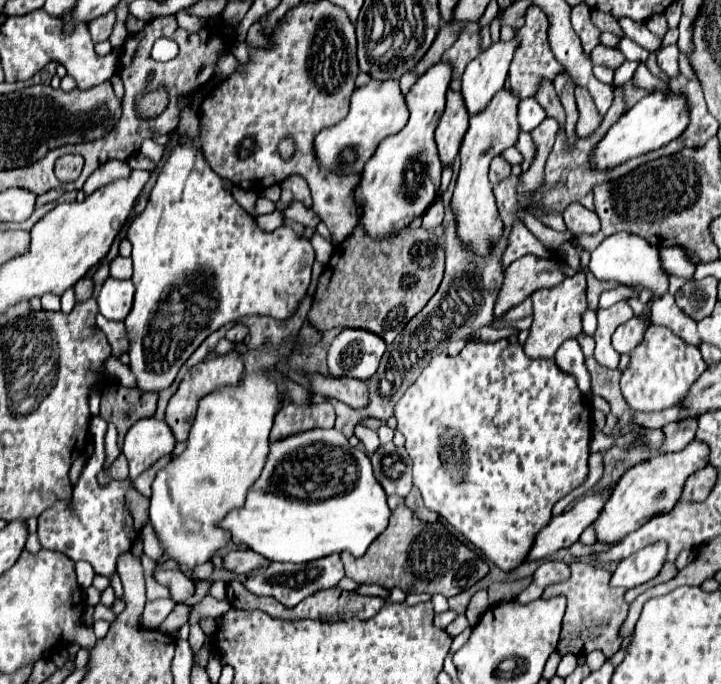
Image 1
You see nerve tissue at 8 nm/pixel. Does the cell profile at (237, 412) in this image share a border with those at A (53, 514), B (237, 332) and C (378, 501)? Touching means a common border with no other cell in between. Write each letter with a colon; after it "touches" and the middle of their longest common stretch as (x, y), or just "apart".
A: touches (148, 509)
B: apart
C: touches (245, 497)

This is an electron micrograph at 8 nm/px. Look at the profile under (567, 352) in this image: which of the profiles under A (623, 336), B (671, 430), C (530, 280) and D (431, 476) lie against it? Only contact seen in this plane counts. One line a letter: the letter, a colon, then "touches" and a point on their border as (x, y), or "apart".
A: apart
B: apart
C: apart
D: touches (569, 374)

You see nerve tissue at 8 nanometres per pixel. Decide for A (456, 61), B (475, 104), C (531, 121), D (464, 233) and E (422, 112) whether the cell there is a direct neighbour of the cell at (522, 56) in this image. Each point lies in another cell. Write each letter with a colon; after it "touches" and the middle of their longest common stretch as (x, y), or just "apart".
A: apart
B: touches (513, 55)
C: touches (527, 97)
D: touches (514, 95)
E: apart

